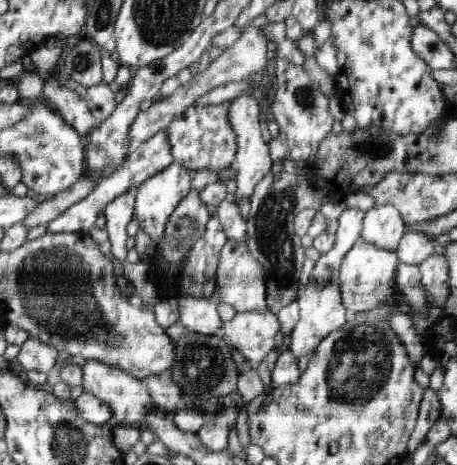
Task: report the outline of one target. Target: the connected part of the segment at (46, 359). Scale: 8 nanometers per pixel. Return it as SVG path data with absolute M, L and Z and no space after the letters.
M28 337L21 345L17 359L26 371L51 371L57 361L57 349L55 346L43 343L39 339Z

